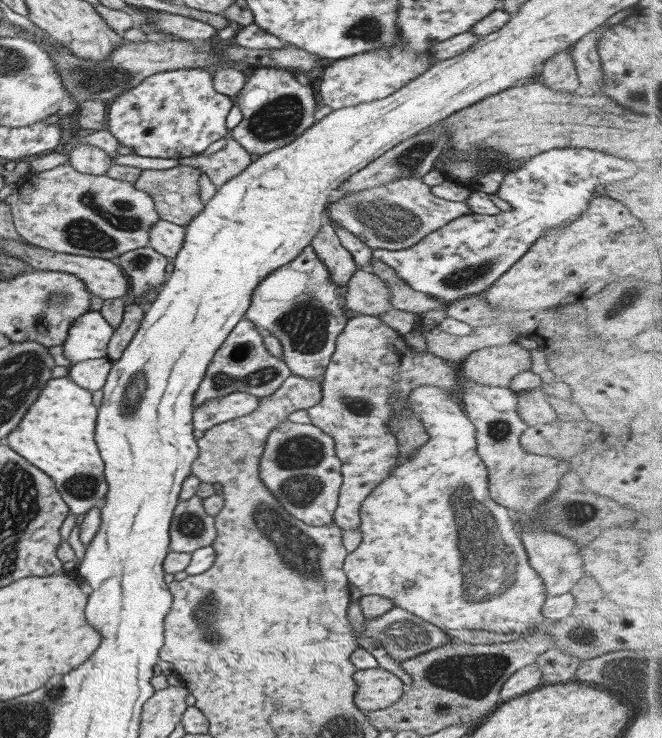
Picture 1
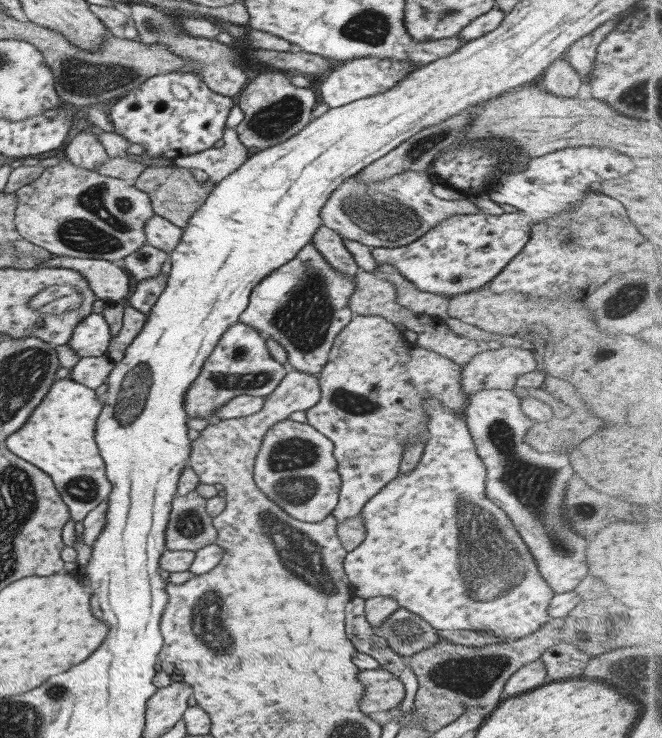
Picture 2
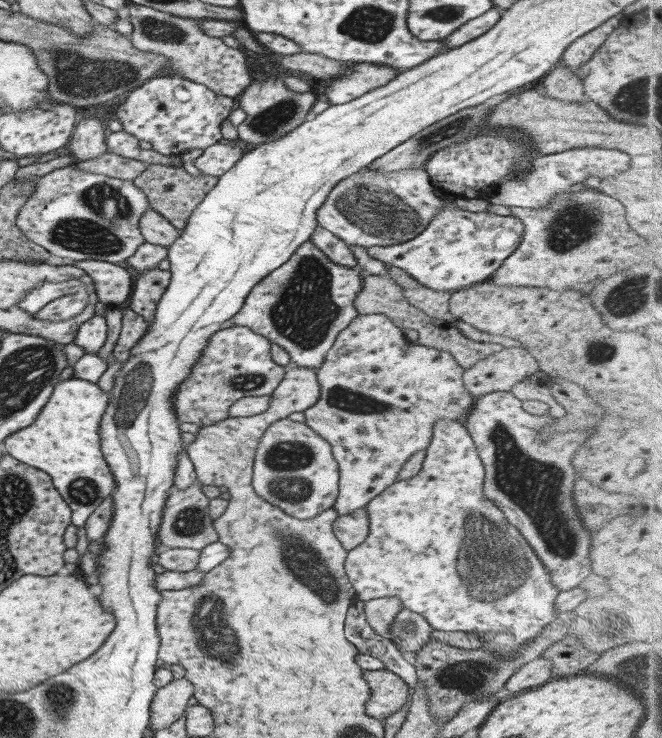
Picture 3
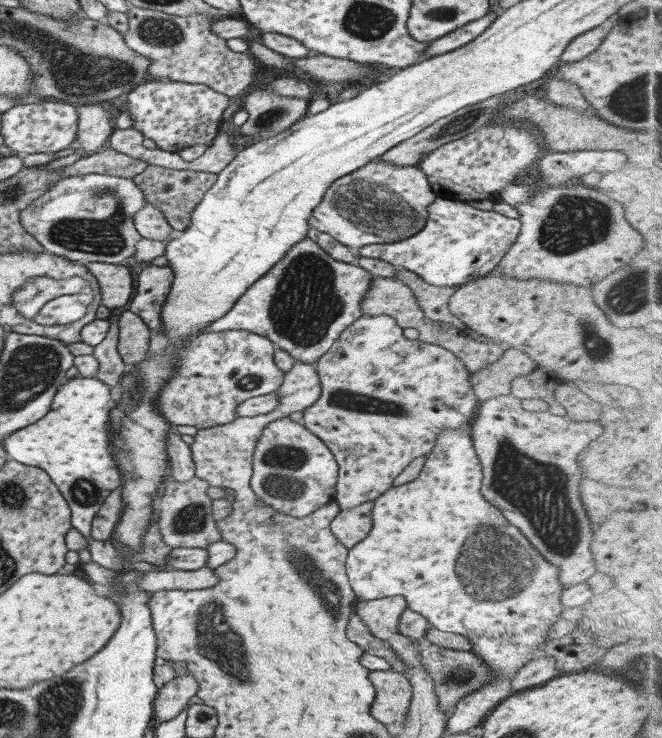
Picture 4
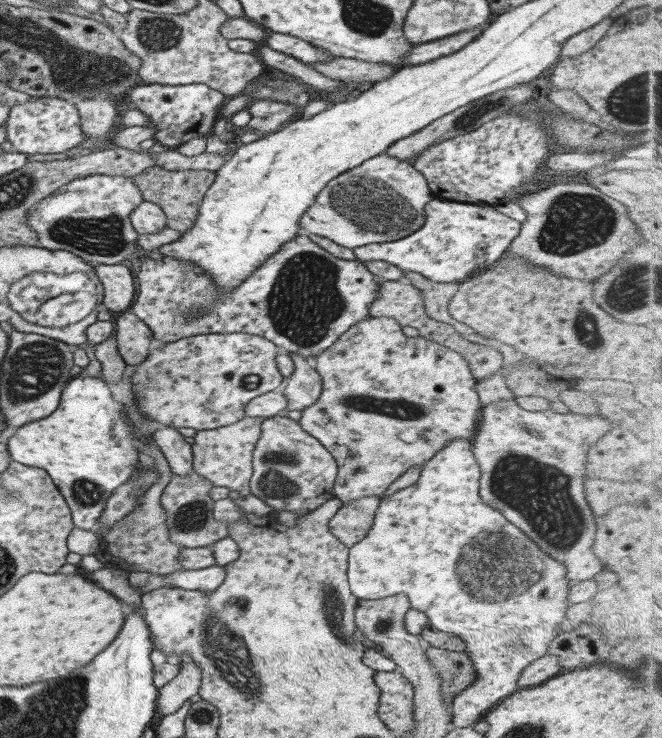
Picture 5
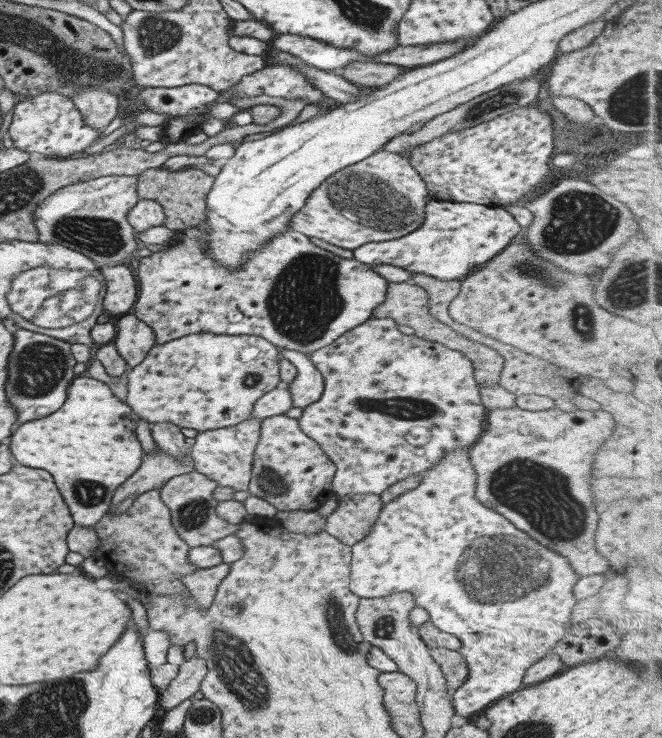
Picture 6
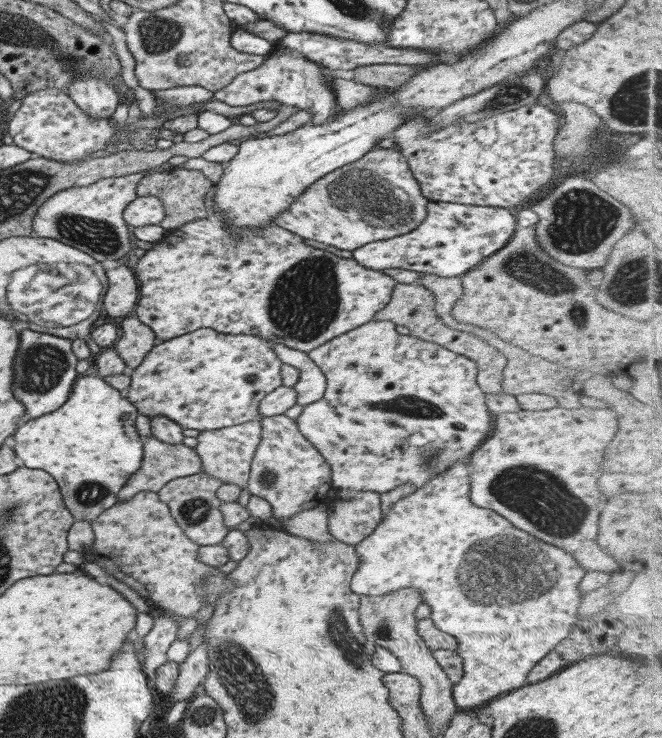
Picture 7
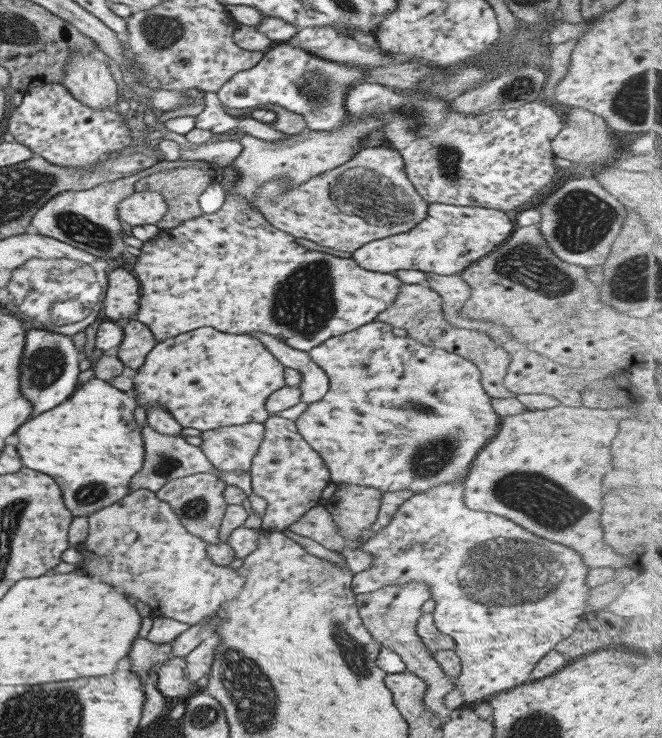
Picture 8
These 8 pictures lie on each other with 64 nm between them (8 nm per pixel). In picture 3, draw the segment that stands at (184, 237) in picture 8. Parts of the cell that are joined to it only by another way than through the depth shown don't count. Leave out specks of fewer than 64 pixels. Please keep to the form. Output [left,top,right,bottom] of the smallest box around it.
[128,241,363,369]

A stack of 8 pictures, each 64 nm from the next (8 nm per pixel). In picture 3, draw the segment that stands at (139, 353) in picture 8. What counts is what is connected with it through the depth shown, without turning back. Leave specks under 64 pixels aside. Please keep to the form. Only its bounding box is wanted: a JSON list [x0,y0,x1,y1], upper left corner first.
[112,307,148,364]

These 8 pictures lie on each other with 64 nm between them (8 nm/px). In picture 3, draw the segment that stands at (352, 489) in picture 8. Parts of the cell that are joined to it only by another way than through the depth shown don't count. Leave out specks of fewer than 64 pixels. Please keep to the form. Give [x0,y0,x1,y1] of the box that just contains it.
[331,507,369,551]

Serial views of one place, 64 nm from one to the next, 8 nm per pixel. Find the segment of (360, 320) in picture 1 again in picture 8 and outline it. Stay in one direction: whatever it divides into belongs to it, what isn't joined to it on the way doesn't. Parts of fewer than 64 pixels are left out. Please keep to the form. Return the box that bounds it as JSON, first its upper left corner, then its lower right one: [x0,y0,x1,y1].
[294,320,499,494]

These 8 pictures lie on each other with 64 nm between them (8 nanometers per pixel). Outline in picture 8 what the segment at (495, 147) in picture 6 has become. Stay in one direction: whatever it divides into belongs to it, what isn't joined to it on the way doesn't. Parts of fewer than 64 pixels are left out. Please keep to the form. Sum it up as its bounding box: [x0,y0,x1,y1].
[343,82,563,212]

